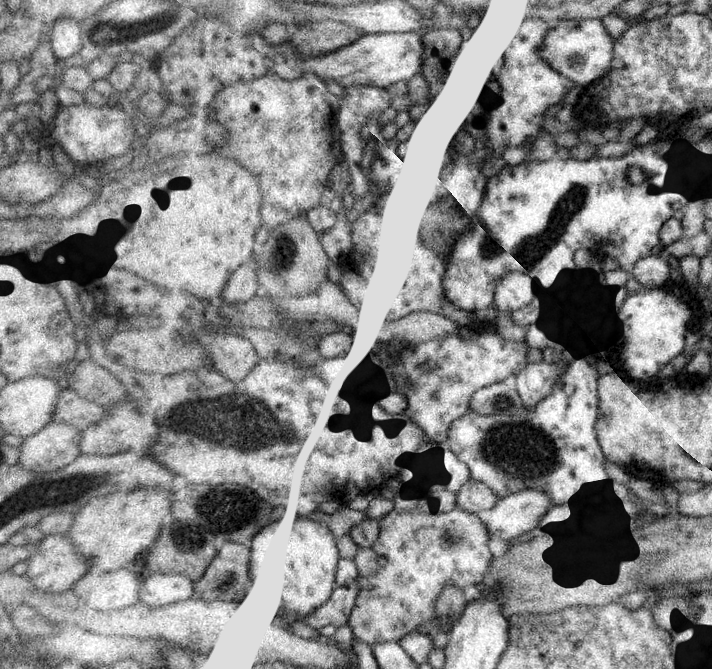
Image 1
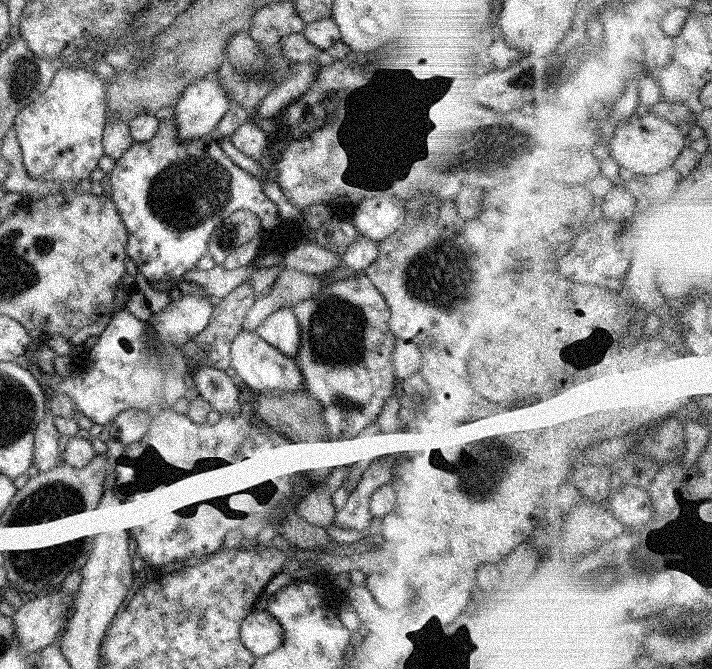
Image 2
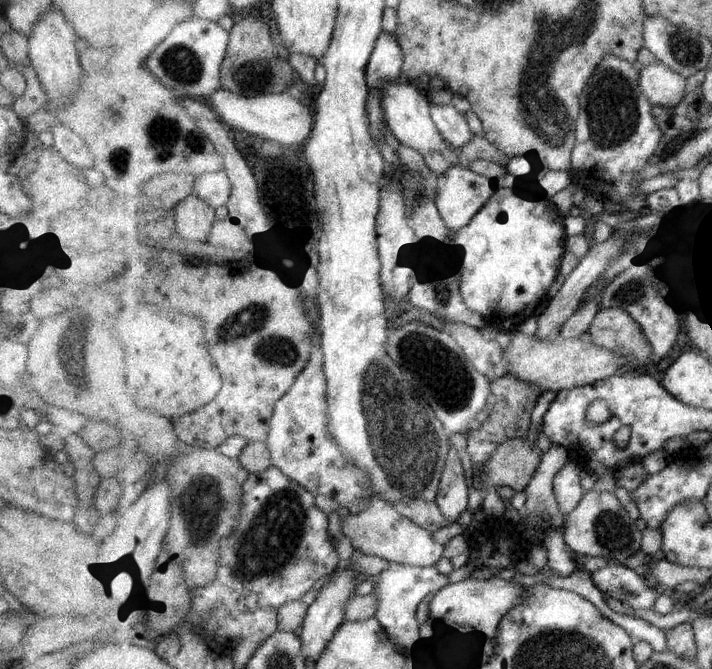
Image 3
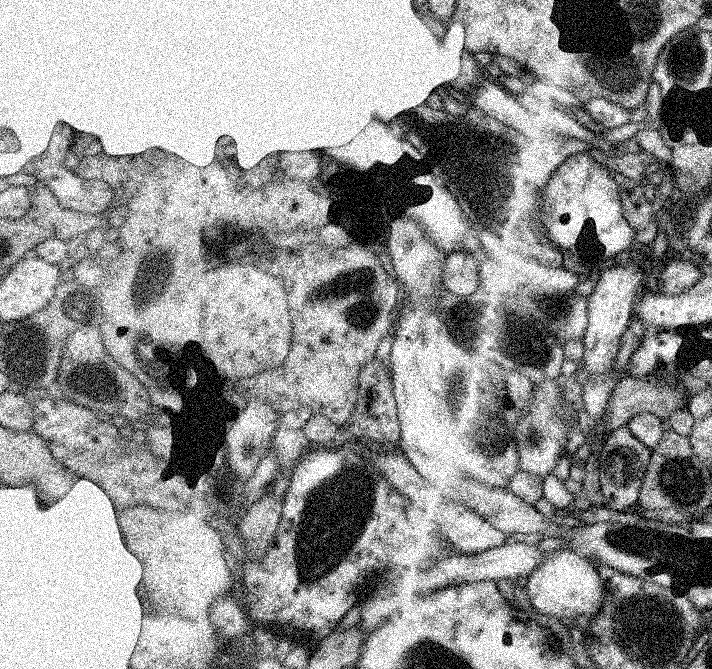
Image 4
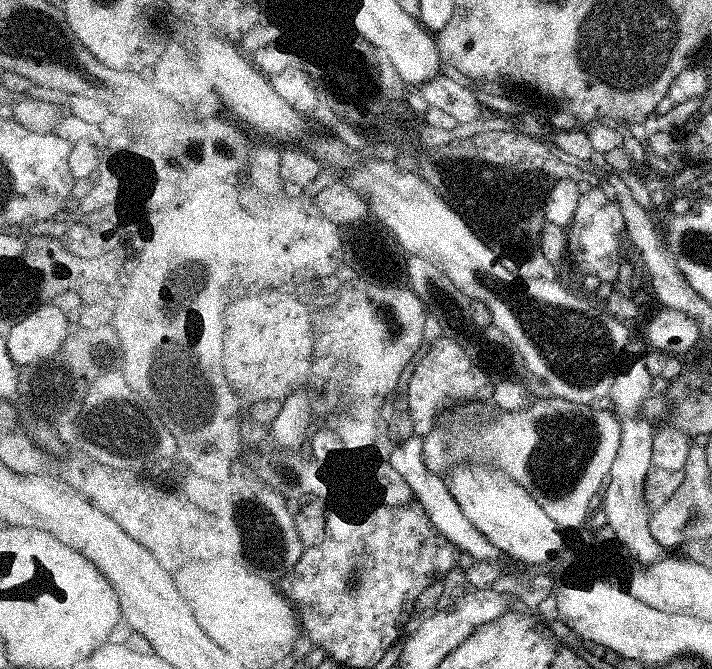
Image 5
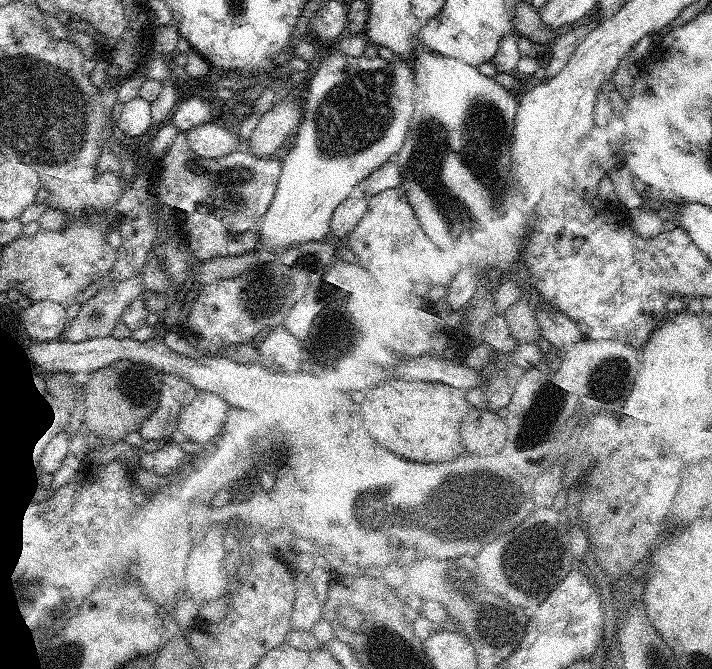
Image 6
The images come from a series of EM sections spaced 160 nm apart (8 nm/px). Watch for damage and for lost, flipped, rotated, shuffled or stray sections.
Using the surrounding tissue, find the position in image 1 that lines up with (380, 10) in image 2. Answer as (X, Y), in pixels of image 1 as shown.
(296, 583)

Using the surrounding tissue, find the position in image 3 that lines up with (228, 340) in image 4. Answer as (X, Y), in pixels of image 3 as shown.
(159, 366)

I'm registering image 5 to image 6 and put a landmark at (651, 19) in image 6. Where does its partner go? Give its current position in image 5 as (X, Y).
(624, 659)

